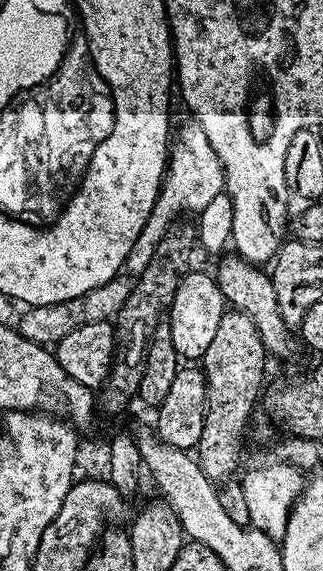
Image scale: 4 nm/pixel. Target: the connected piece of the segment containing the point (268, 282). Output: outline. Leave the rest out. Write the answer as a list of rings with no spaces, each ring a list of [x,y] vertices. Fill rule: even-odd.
[[[224,254],[217,260],[220,261],[216,264],[214,275],[225,301],[235,311],[245,312],[254,322],[254,326],[258,326],[258,334],[264,343],[265,353],[272,355],[273,352],[276,356],[290,355],[295,350],[296,344],[298,348],[298,340],[278,310],[278,296],[274,294],[271,275],[263,267],[252,265],[248,260],[243,260],[235,254]]]

